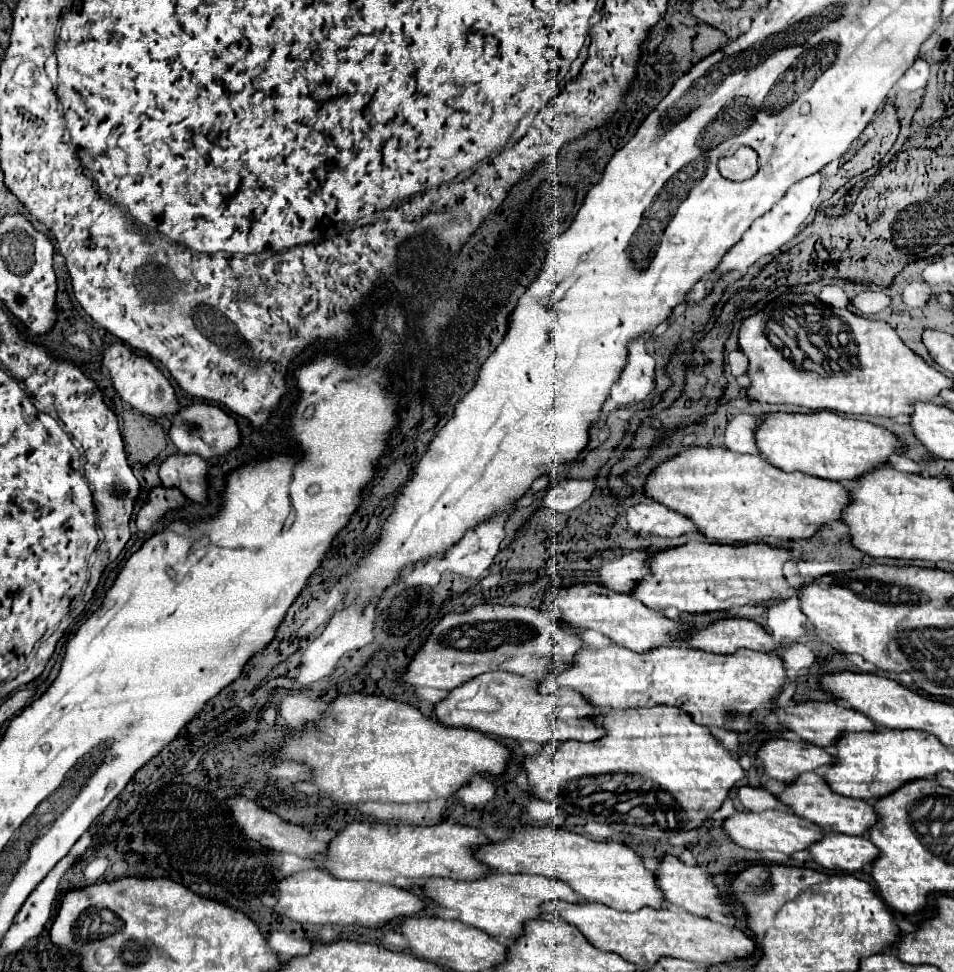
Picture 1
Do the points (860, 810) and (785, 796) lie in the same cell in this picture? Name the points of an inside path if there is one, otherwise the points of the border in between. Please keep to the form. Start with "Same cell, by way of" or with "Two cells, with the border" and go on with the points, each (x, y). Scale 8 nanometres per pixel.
Same cell, by way of (845, 810), (824, 802)

